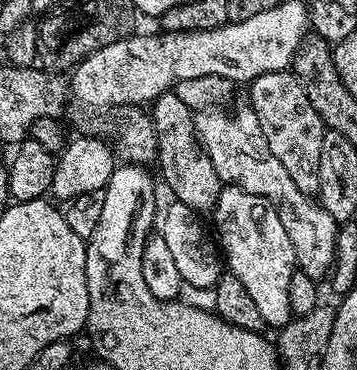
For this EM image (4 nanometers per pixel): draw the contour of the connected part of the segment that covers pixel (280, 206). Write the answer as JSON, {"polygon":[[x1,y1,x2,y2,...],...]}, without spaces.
{"polygon":[[204,109,196,115,196,138,199,139,204,154,210,157,214,165,214,173,218,173,221,184,241,187,246,193,257,195,268,200,278,213,278,221,282,221,282,229,290,236,290,245,294,245,296,266,306,277,317,281,323,280,331,272,336,261,336,233,338,220,330,217,326,209,321,207,313,196,302,193,294,181,290,181,290,173,286,173,282,161,270,153,268,138,262,133,258,125,258,117,250,109,244,109,237,115,231,115,228,109]]}

